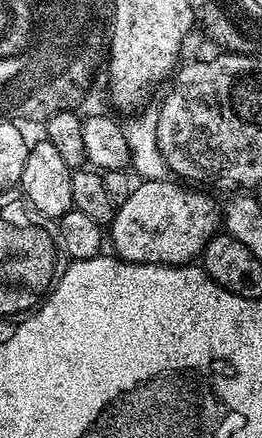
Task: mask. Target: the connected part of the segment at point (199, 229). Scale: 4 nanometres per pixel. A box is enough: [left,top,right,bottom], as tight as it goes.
[109,179,221,265]

